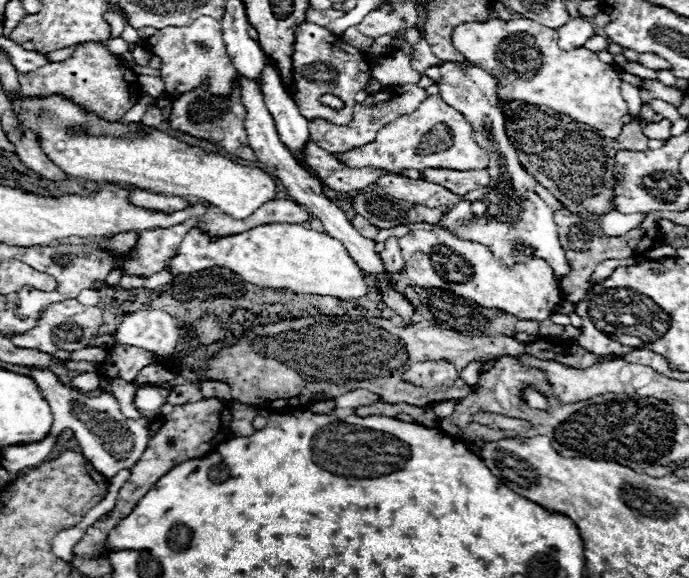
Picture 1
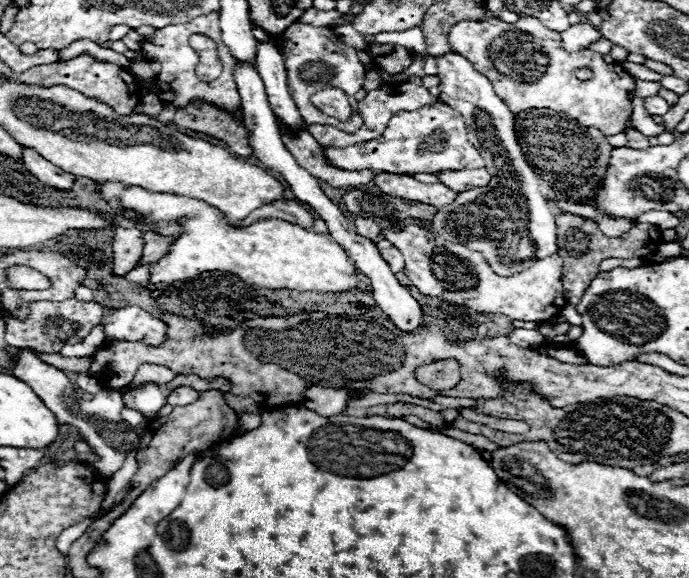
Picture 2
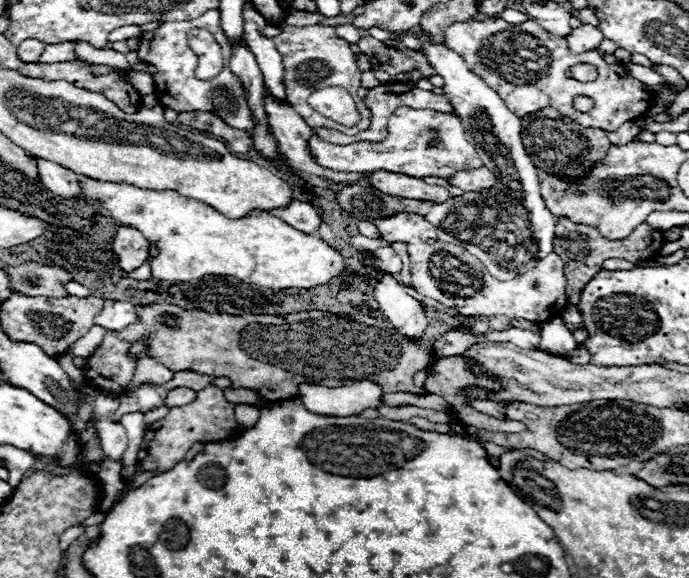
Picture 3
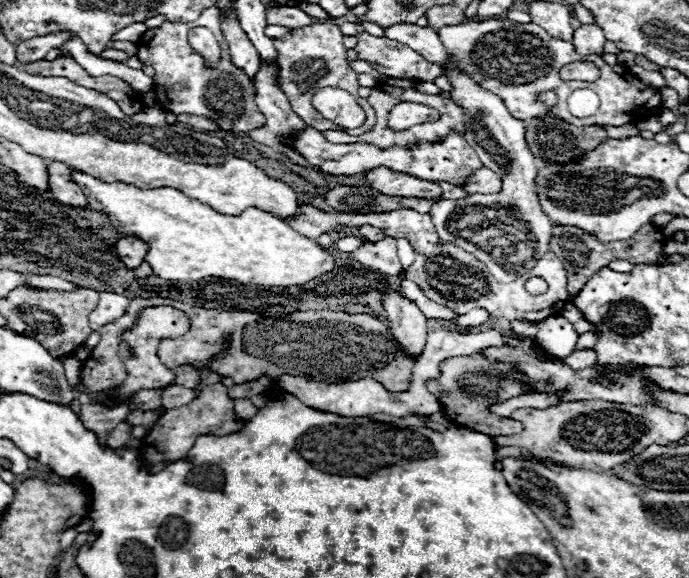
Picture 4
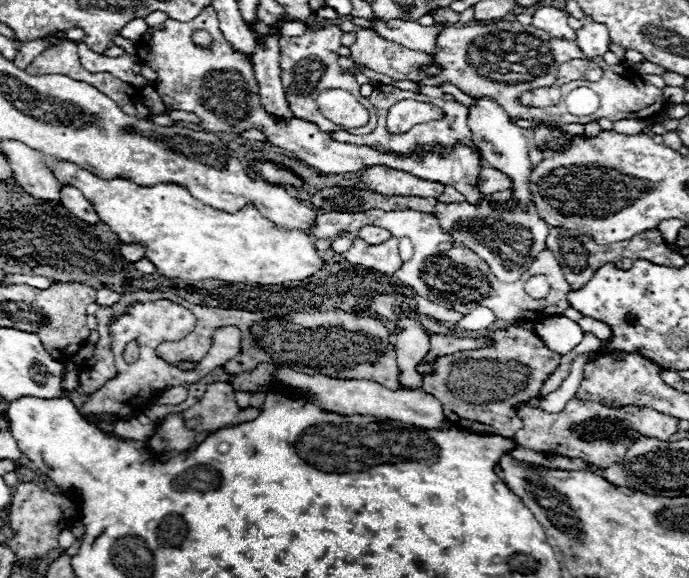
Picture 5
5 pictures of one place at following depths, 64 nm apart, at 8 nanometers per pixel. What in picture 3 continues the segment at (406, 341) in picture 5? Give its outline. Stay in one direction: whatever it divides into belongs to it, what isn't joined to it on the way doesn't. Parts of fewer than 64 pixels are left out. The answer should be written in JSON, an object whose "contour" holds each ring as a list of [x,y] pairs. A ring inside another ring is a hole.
{"contour":[[[382,274],[382,280],[376,284],[376,302],[380,310],[390,320],[396,332],[408,336],[410,340],[422,340],[428,320],[418,300],[406,294],[406,288],[398,284],[392,274]]]}

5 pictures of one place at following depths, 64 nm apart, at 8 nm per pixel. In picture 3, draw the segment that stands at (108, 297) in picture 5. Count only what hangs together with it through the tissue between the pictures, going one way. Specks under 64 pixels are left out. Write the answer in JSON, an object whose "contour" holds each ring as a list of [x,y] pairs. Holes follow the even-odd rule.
{"contour":[[[104,300],[104,308],[94,316],[94,326],[118,330],[134,320],[136,320],[136,314],[134,314],[134,306],[130,302]]]}

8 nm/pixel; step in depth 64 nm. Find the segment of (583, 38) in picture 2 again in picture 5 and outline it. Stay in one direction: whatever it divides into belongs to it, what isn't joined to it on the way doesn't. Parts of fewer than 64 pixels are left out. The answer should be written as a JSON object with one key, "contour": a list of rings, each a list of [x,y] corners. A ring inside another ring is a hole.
{"contour":[[[586,22],[576,30],[576,42],[586,56],[602,56],[610,48],[610,32],[604,24]]]}

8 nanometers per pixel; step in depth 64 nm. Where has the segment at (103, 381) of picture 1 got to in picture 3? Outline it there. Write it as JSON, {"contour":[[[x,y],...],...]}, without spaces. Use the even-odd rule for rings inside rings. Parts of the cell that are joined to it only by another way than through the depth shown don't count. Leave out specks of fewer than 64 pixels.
{"contour":[[[130,412],[122,418],[122,424],[128,432],[128,448],[124,452],[124,462],[126,462],[126,474],[134,474],[136,468],[136,454],[140,450],[140,444],[142,444],[142,436],[144,436],[144,430],[146,430],[146,424],[144,424],[144,414],[142,412]]]}

